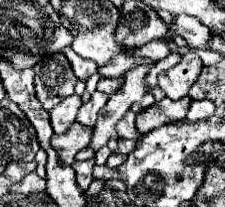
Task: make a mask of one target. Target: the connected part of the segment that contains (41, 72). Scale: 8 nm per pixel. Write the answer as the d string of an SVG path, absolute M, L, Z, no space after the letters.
M54 53L38 61L34 65L34 71L36 71L34 79L36 97L46 111L50 111L64 97L74 93L74 85L78 83L78 79L74 77L72 67L62 53Z

